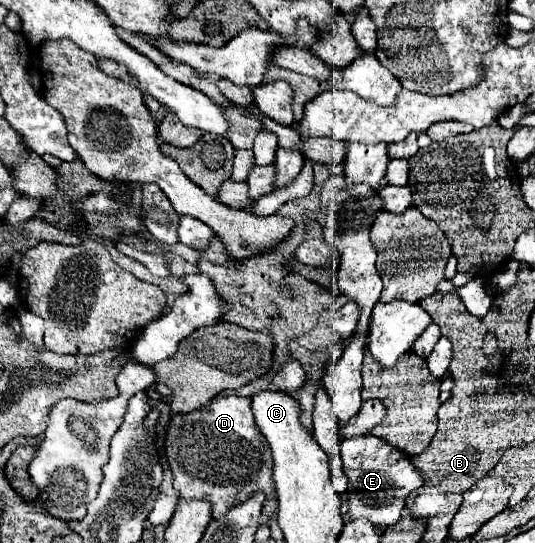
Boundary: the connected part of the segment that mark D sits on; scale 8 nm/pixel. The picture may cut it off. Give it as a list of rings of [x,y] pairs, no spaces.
[[[218,395],[196,411],[172,415],[166,425],[164,449],[174,475],[172,485],[180,499],[210,501],[212,519],[224,517],[232,507],[244,503],[256,491],[266,495],[260,525],[270,525],[278,515],[272,453],[268,441],[254,423],[250,397]]]

